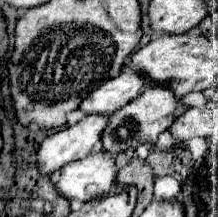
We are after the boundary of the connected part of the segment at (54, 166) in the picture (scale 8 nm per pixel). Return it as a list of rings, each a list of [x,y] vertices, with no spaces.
[[[101,114],[87,116],[77,124],[63,128],[43,140],[35,154],[35,166],[41,174],[53,174],[69,162],[81,160],[99,146],[107,118]]]

